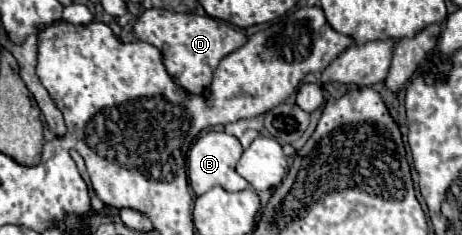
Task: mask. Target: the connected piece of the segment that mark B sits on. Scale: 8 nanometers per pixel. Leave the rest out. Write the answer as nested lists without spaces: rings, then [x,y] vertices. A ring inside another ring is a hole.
[[[209,130],[209,132],[201,134],[189,152],[189,184],[191,184],[193,192],[199,196],[199,194],[205,194],[207,190],[211,190],[213,186],[221,186],[229,192],[241,192],[245,188],[249,188],[247,180],[243,180],[235,172],[235,164],[241,158],[241,154],[243,154],[243,146],[239,144],[239,140],[235,136],[229,136],[221,130]]]

